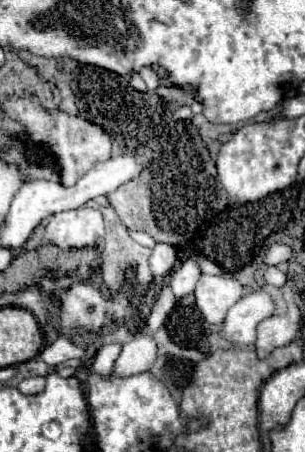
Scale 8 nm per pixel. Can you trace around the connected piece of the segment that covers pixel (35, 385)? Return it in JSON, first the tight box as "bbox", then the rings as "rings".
{"bbox":[17,377,45,395],"rings":[[[29,377],[29,379],[23,379],[17,387],[21,393],[25,395],[35,395],[35,393],[41,393],[45,389],[45,377]]]}

